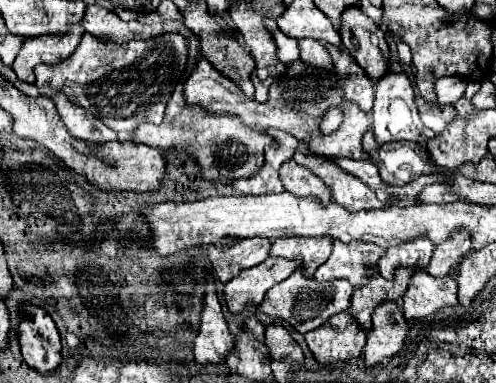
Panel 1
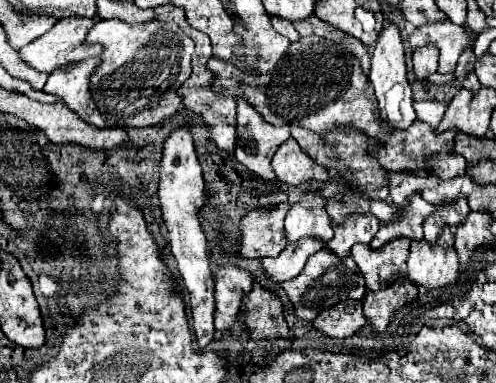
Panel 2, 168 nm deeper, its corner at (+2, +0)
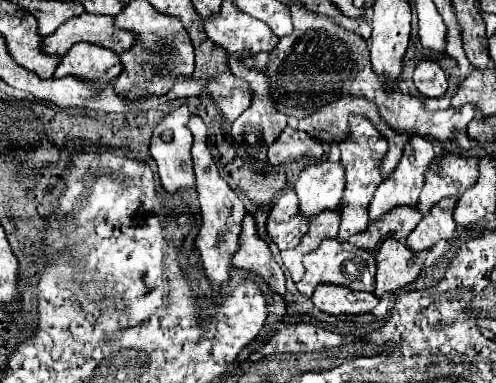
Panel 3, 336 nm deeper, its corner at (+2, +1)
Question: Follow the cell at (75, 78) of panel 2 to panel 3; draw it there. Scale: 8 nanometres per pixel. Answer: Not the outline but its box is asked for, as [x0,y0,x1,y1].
[54,42,124,84]

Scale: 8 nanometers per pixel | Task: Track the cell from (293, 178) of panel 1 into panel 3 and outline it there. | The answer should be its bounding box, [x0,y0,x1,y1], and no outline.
[268,126,324,164]

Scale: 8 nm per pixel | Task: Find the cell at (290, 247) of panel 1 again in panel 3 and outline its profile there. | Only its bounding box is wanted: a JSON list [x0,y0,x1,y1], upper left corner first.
[294,160,344,214]

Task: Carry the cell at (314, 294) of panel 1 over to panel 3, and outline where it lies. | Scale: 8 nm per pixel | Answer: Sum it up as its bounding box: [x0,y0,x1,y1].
[296,238,376,296]

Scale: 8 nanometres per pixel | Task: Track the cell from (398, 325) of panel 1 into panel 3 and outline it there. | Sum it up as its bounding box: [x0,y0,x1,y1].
[376,238,428,296]

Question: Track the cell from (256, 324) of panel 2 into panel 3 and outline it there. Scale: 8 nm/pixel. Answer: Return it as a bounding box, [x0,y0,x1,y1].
[232,212,286,294]

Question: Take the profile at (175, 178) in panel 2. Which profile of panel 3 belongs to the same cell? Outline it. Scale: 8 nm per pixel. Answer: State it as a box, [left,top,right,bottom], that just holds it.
[150,106,194,192]

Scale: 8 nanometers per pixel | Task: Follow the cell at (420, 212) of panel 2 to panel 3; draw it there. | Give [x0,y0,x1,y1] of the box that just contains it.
[368,136,436,220]

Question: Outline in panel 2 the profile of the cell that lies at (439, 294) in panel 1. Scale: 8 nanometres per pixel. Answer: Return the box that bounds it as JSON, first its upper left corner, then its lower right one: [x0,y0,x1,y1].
[406,227,458,291]

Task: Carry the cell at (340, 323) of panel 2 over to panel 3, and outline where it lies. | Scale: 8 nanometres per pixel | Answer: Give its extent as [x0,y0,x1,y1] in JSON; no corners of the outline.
[312,284,380,314]

